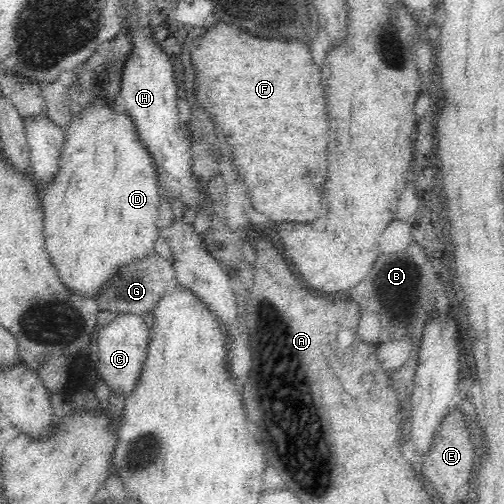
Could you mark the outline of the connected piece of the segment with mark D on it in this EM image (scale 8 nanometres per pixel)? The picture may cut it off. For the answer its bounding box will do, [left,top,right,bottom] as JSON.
[43,101,160,301]

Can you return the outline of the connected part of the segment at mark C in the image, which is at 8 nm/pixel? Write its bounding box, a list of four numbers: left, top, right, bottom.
[97,314,150,398]

